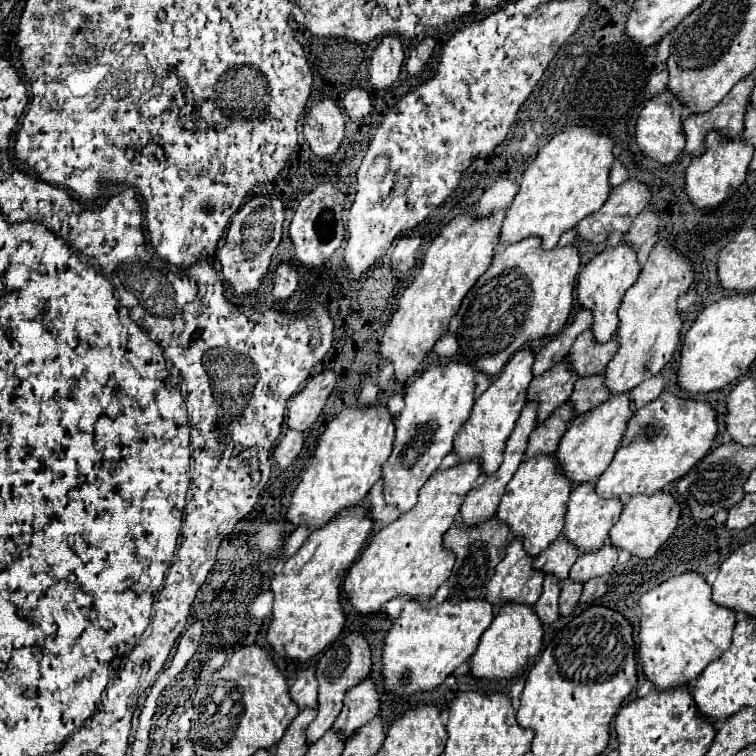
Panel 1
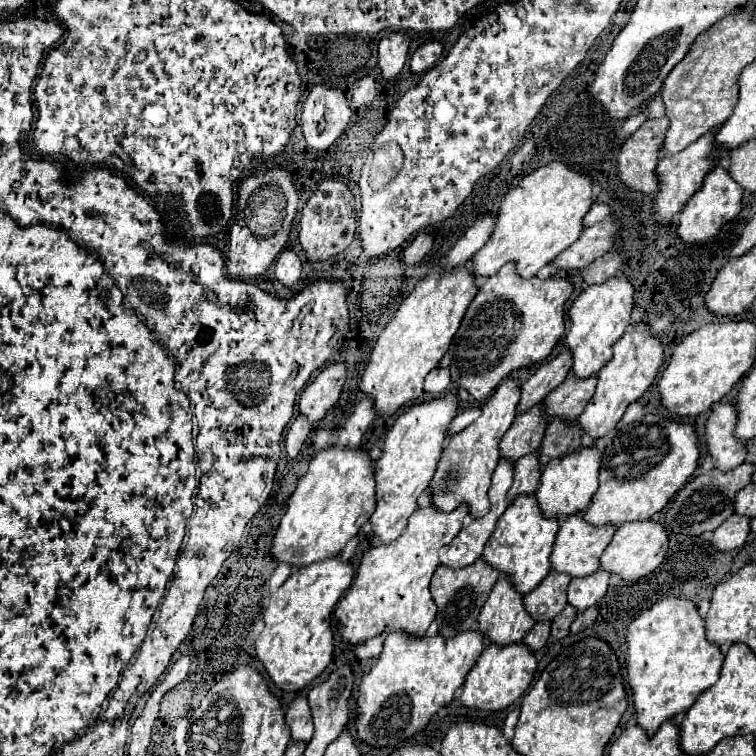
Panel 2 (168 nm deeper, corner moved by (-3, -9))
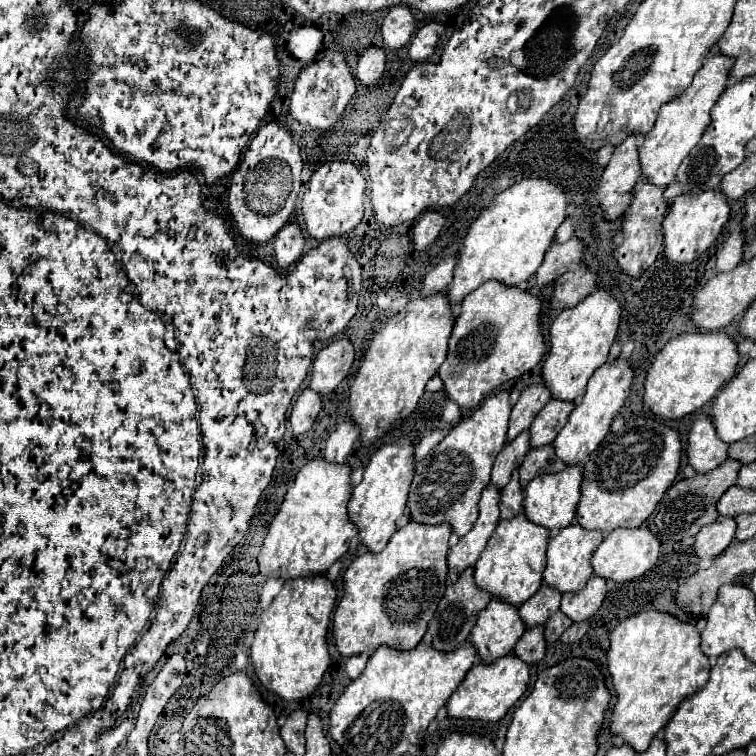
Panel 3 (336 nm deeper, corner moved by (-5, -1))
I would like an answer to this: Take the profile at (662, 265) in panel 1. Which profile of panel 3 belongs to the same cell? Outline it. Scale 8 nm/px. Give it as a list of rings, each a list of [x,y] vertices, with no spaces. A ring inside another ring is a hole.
[[[625,361],[605,363],[603,367],[599,367],[595,371],[595,375],[587,383],[585,397],[581,399],[579,405],[575,405],[575,409],[569,415],[567,425],[559,431],[559,435],[551,443],[555,449],[555,455],[565,465],[581,465],[587,461],[587,455],[591,455],[591,451],[595,451],[595,447],[609,433],[609,425],[611,425],[613,417],[619,413],[619,409],[623,407],[623,403],[629,395],[631,383],[633,383],[633,369]]]

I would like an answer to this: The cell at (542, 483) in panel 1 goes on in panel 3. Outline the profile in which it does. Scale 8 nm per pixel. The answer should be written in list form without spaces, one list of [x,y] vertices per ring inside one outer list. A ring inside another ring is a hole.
[[[519,513],[515,519],[501,521],[475,565],[475,585],[481,591],[487,591],[493,599],[509,603],[513,607],[521,607],[541,587],[547,539],[549,531],[531,523],[523,513]]]

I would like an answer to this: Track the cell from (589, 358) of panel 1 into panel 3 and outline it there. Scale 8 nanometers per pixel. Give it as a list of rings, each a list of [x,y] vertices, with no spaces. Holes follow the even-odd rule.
[[[551,399],[529,427],[531,447],[551,445],[551,439],[555,439],[555,435],[563,429],[563,423],[567,423],[567,415],[573,411],[573,407],[575,407],[575,403]]]

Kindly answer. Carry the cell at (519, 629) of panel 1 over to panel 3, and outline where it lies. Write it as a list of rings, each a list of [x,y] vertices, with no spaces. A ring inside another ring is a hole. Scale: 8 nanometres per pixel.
[[[511,653],[493,665],[475,665],[447,701],[447,715],[453,719],[475,719],[495,723],[523,697],[529,683],[529,667]]]

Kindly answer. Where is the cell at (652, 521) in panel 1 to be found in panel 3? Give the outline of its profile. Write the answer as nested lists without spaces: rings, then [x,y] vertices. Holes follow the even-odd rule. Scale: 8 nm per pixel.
[[[635,527],[635,529],[611,531],[611,535],[607,535],[603,543],[595,549],[591,557],[591,565],[593,565],[593,575],[611,579],[615,583],[625,583],[649,571],[657,563],[657,557],[659,557],[657,537],[647,527]]]

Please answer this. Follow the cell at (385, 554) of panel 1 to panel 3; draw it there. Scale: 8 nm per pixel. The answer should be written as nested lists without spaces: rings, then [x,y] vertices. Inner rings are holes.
[[[407,523],[403,529],[393,533],[381,553],[363,553],[347,567],[347,571],[343,573],[343,593],[333,613],[333,639],[337,651],[343,657],[375,651],[381,645],[397,651],[411,651],[419,645],[427,631],[427,623],[431,621],[445,591],[449,537],[451,527],[447,527],[445,523],[435,527]]]

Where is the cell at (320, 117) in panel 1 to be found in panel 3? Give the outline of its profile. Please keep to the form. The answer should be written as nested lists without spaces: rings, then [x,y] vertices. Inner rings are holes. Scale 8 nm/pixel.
[[[327,51],[321,59],[317,59],[299,73],[289,109],[299,123],[305,123],[313,129],[327,129],[341,117],[343,113],[341,103],[345,103],[347,97],[353,97],[355,91],[357,91],[357,83],[343,53]]]

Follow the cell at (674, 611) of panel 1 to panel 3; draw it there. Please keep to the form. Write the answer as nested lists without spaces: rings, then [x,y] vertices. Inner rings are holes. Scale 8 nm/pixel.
[[[643,611],[609,633],[607,669],[615,703],[609,717],[609,733],[643,753],[675,707],[707,683],[709,659],[701,653],[701,637],[691,623],[683,623],[661,611]]]

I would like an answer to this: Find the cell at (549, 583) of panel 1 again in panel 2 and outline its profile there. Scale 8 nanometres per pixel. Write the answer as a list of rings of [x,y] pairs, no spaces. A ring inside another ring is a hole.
[[[537,621],[537,623],[533,625],[533,629],[525,635],[523,643],[525,643],[529,649],[537,651],[537,649],[545,647],[545,643],[547,643],[547,639],[549,639],[549,633],[551,633],[551,621]]]

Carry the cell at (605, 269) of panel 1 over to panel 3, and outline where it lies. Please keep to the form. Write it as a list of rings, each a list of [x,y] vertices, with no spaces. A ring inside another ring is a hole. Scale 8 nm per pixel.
[[[605,289],[591,293],[577,307],[561,311],[547,331],[549,351],[541,369],[543,385],[549,389],[551,399],[559,401],[575,401],[583,397],[585,385],[589,377],[607,363],[607,353],[615,341],[619,329],[621,305],[613,299],[613,295]]]

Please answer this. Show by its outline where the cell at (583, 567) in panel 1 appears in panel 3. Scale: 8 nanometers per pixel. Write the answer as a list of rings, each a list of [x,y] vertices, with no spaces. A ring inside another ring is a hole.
[[[593,575],[585,589],[579,591],[577,595],[565,595],[561,599],[561,611],[573,621],[573,623],[581,623],[587,621],[595,615],[595,611],[601,607],[605,599],[605,579],[599,579],[597,575]]]

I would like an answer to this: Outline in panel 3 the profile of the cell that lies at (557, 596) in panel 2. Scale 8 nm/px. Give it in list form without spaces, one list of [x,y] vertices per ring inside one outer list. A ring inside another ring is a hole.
[[[541,587],[523,607],[519,607],[519,617],[525,623],[525,629],[545,625],[547,619],[559,611],[559,601],[563,595],[555,595],[549,587]]]

